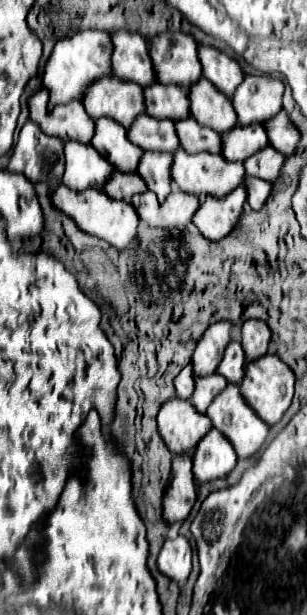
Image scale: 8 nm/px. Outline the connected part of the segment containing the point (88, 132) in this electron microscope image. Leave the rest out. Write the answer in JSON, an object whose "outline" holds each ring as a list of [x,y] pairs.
{"outline":[[[40,88],[28,100],[30,120],[40,126],[48,136],[58,136],[64,142],[78,140],[88,144],[94,132],[94,120],[84,112],[80,100],[72,100],[68,104],[60,104],[48,110],[48,90]]]}

